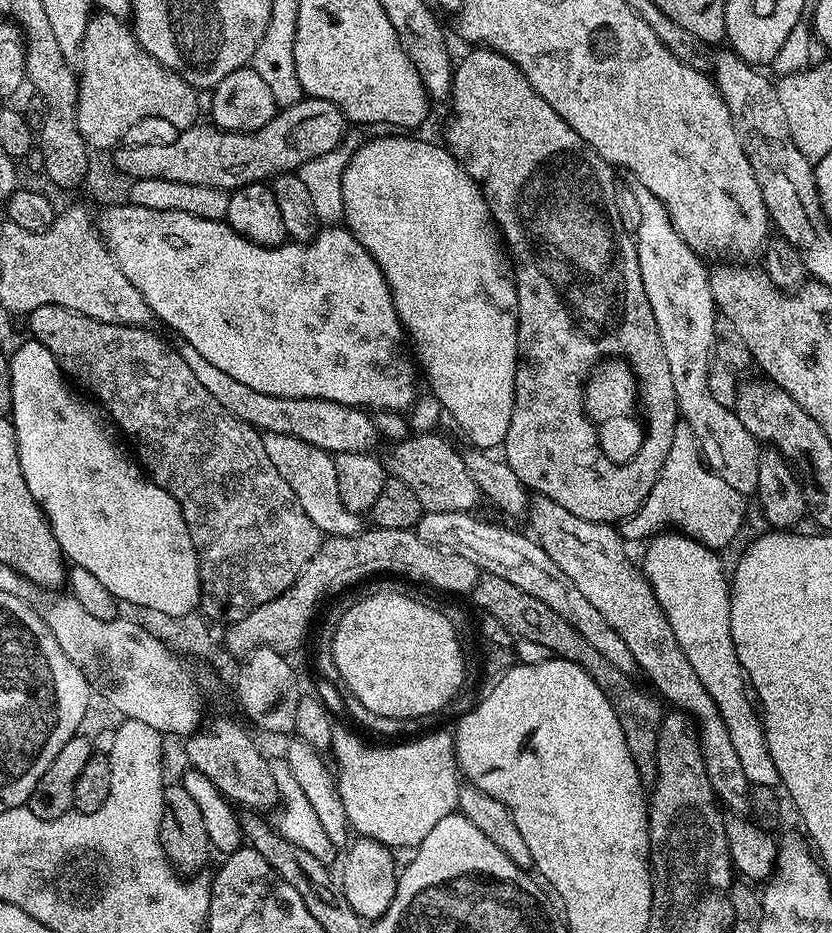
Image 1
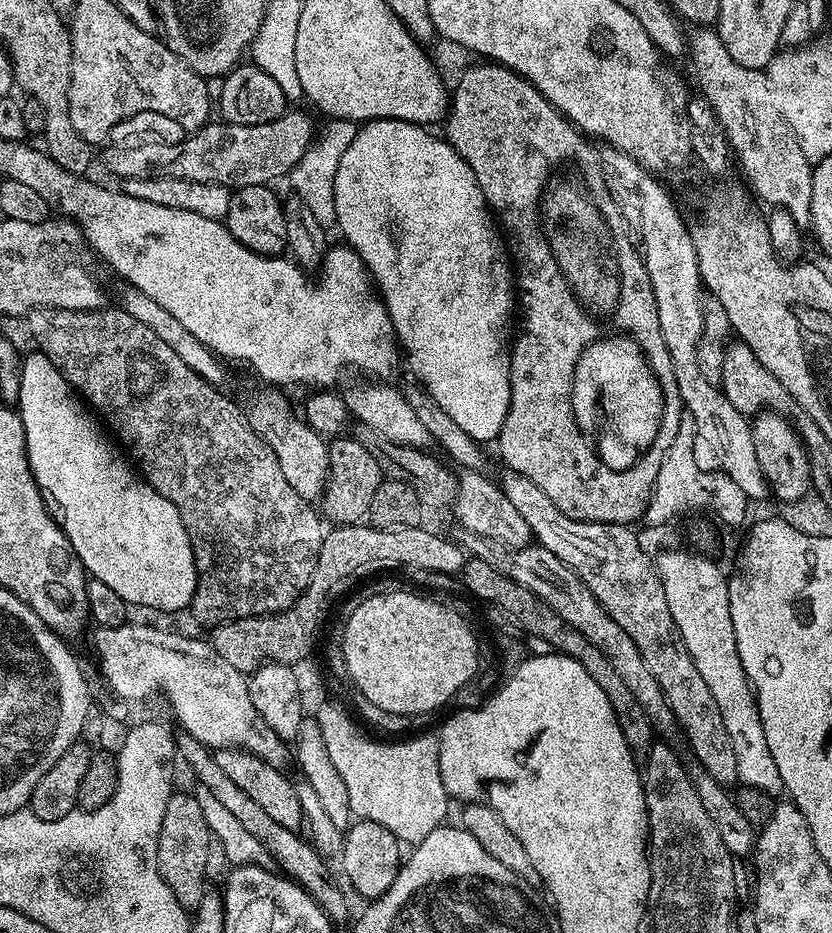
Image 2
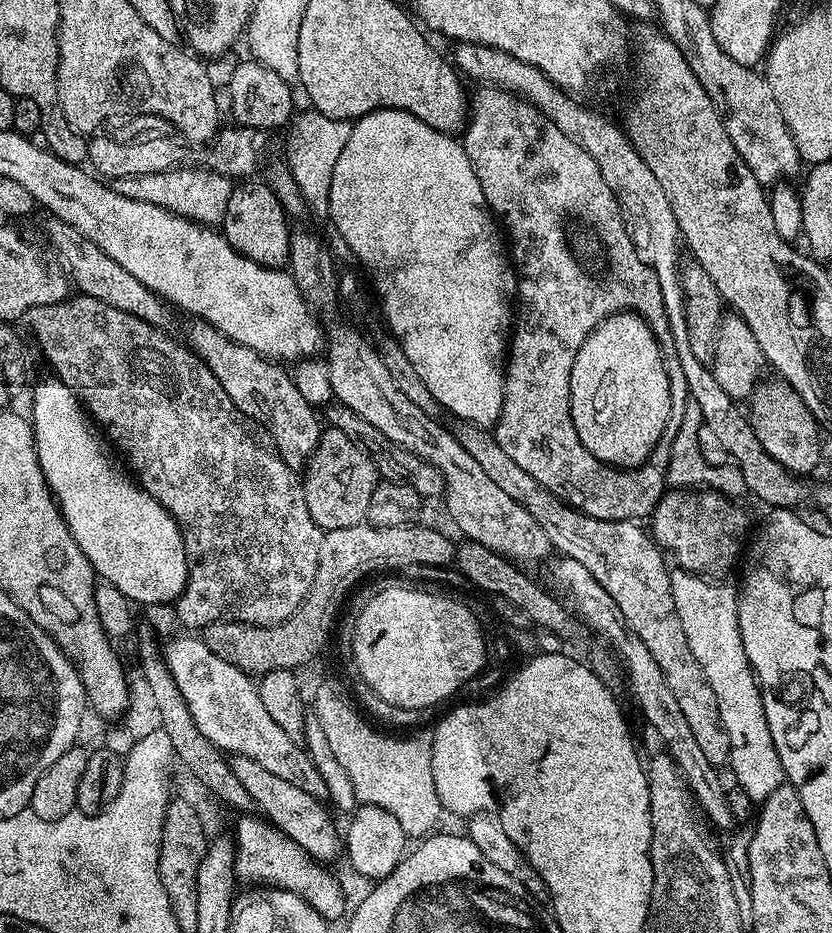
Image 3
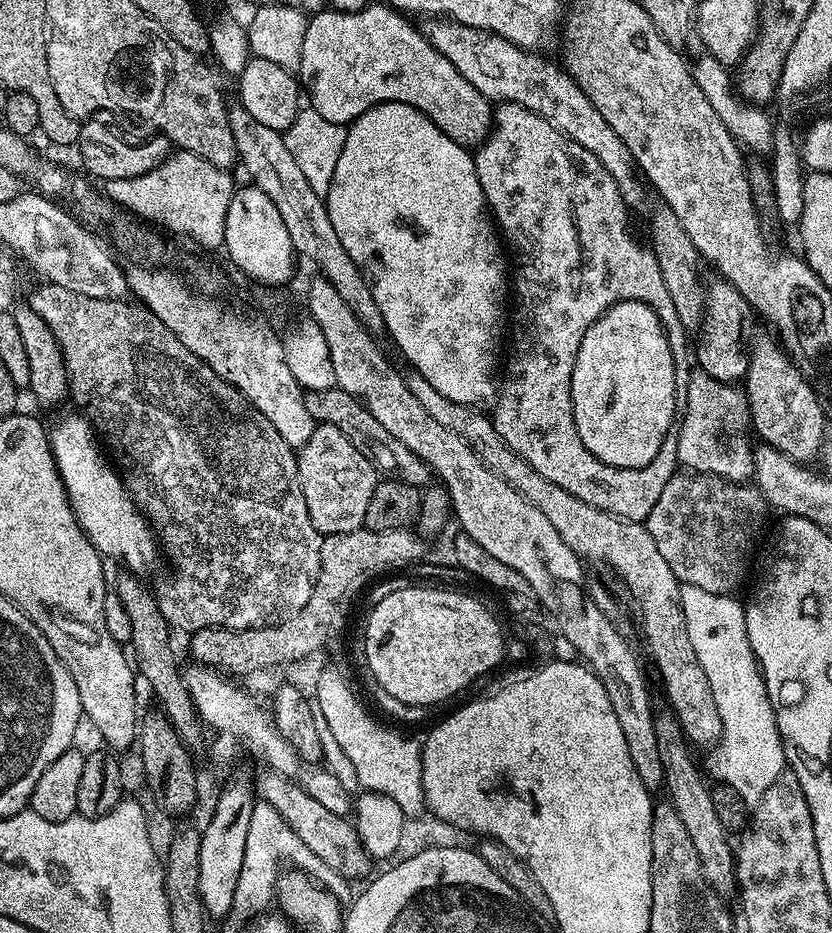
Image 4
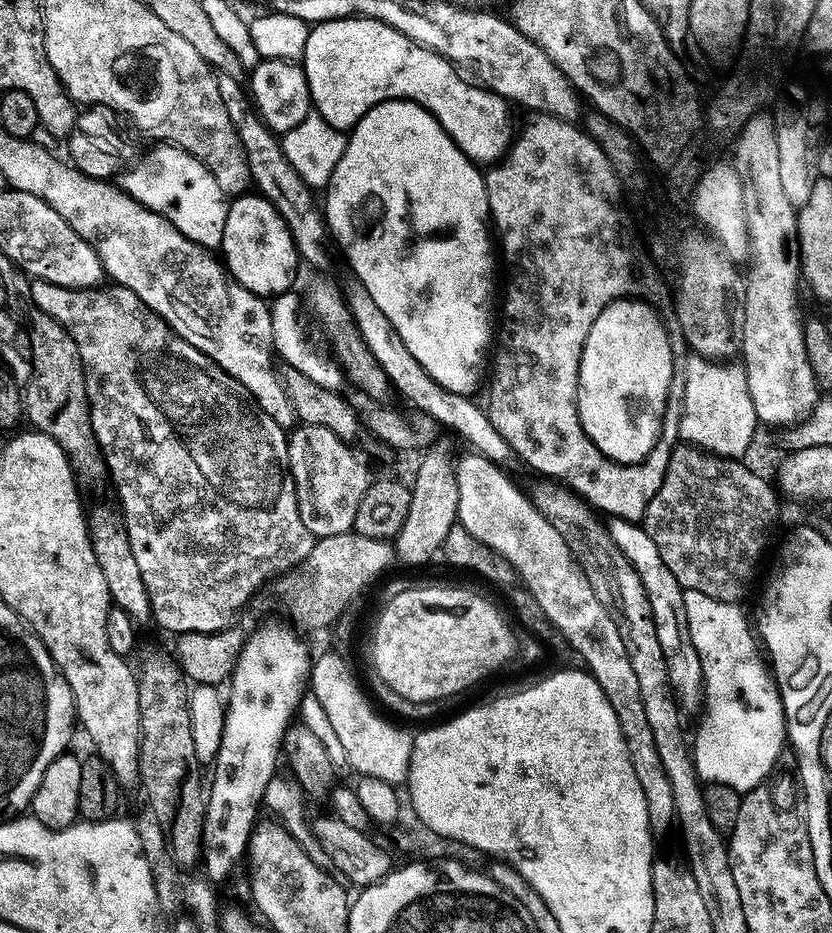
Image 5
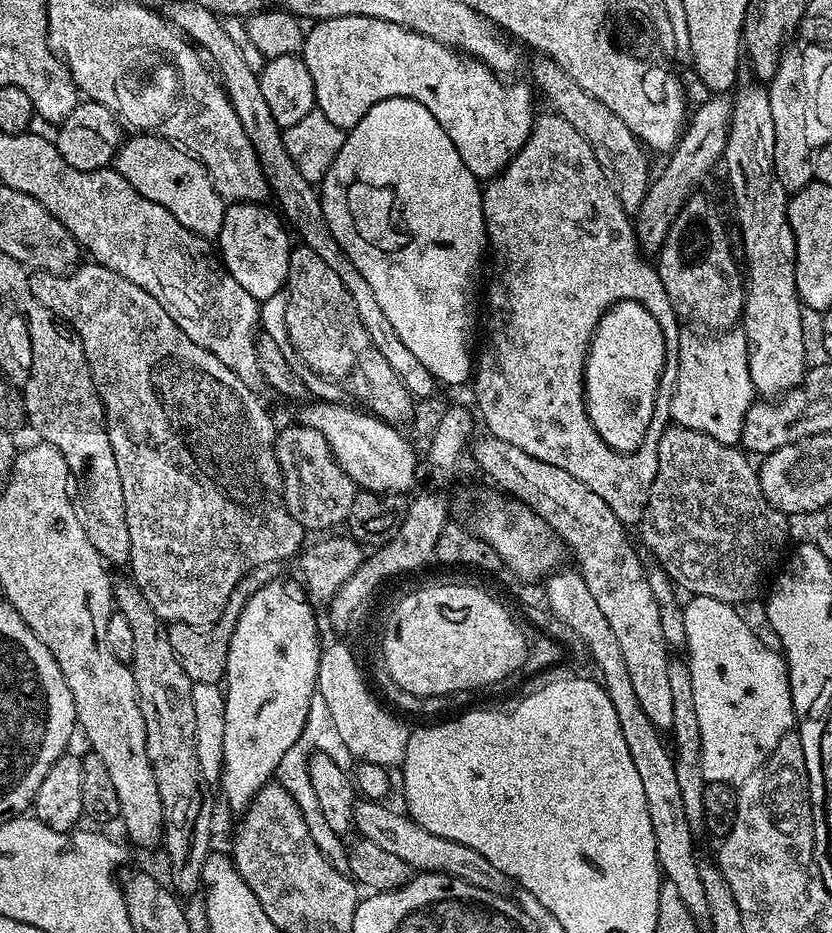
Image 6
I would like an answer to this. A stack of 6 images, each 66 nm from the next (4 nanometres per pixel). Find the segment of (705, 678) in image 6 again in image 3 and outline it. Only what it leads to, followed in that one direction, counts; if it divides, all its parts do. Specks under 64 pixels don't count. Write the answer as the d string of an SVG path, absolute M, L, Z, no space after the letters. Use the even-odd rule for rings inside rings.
M676 570L671 573L671 577L672 577L672 593L674 594L674 610L676 611L676 613L678 614L678 618L682 622L682 630L686 630L686 642L690 642L690 650L694 654L694 658L698 658L698 666L702 666L702 674L706 674L706 682L710 682L710 687L714 689L714 698L718 698L718 714L722 714L722 726L724 727L724 729L726 730L726 734L730 738L730 746L732 747L732 759L730 761L730 769L732 768L733 774L736 775L735 783L742 791L749 795L749 798L753 802L762 802L763 800L765 800L767 796L769 796L770 794L774 794L774 790L778 790L778 786L780 784L785 783L786 777L784 771L782 770L782 762L780 761L780 759L778 758L778 754L774 750L774 742L770 738L770 726L766 726L766 710L762 706L762 698L760 697L760 685L756 683L756 676L752 673L752 667L750 666L750 662L746 658L746 654L744 653L744 647L742 646L742 634L738 630L738 610L736 609L736 602L738 599L737 589L735 587L732 589L731 586L728 584L720 584L724 582L717 582L715 579L709 578L707 576L696 575L692 572Z

